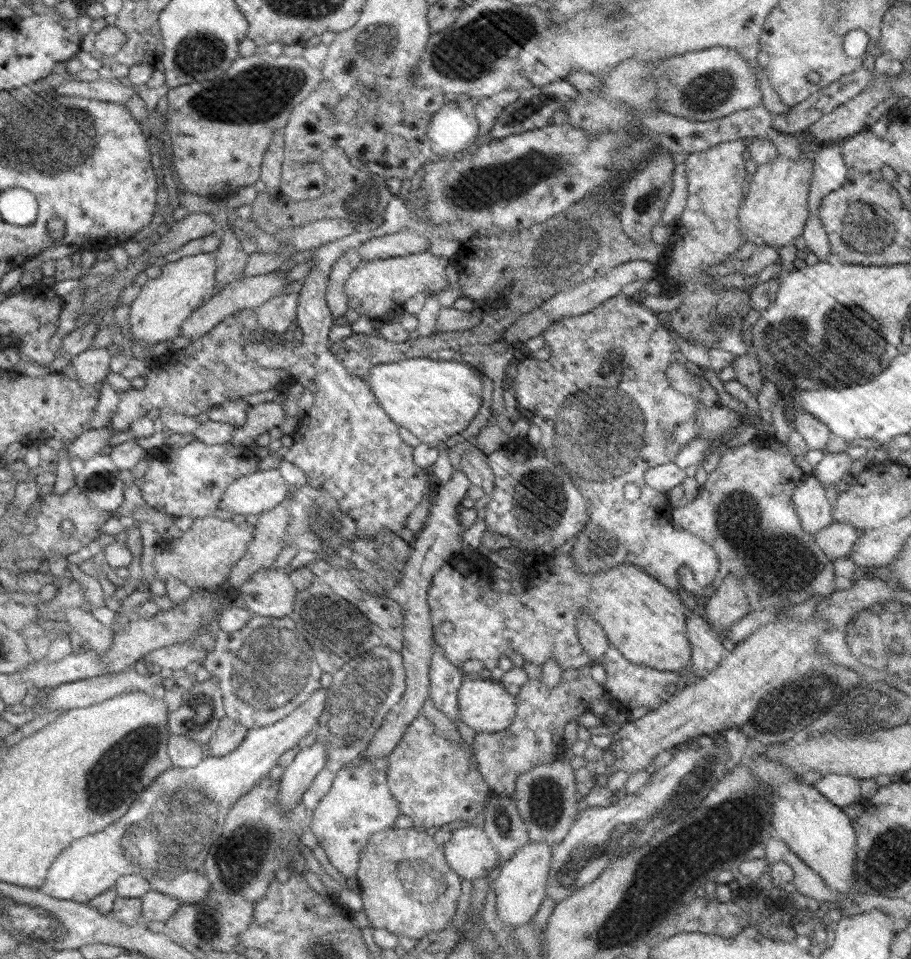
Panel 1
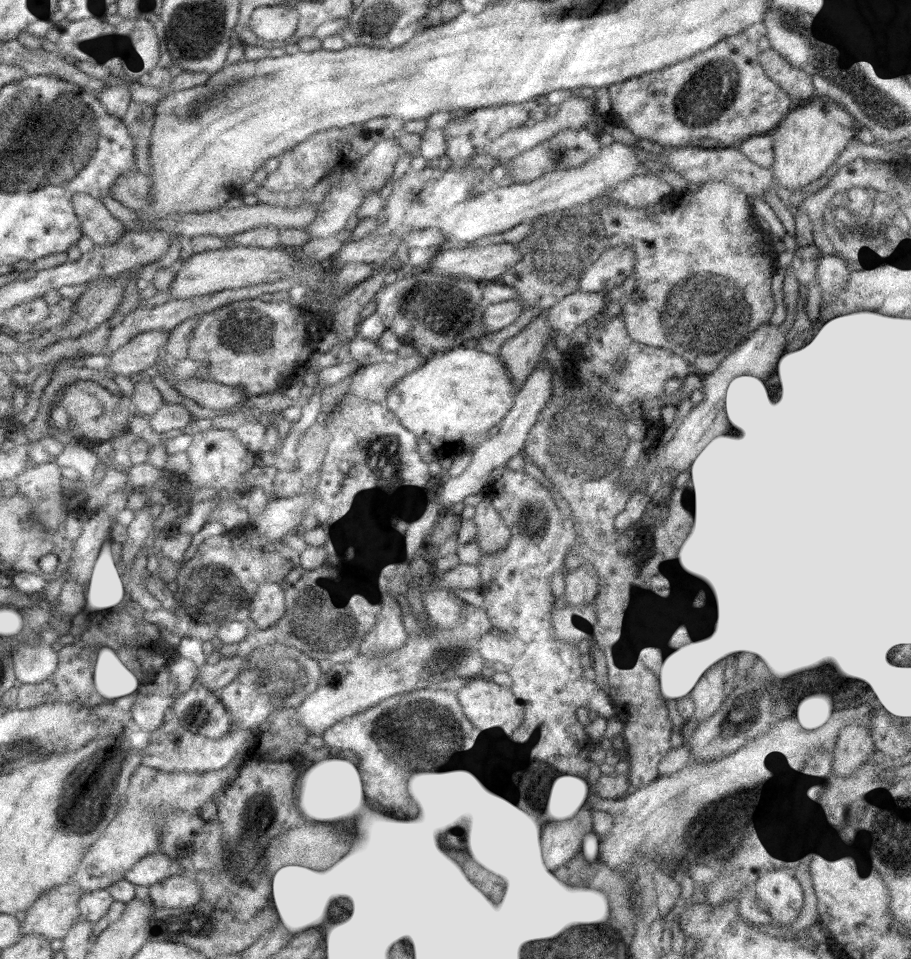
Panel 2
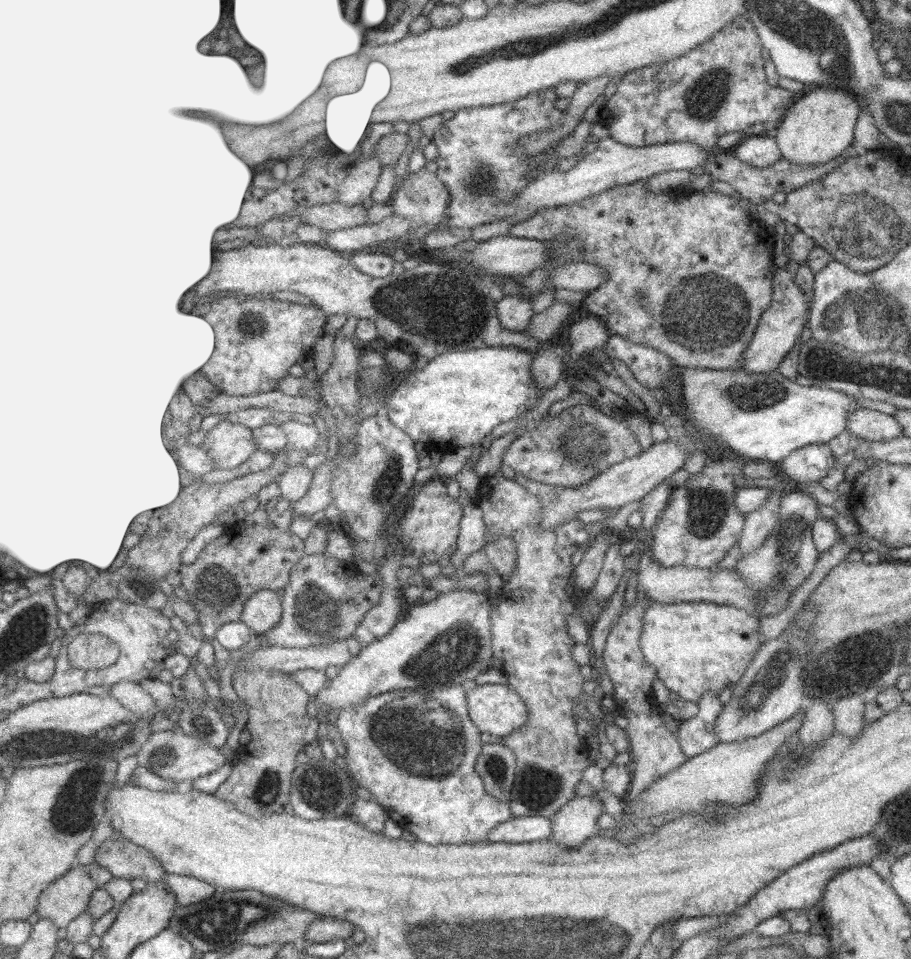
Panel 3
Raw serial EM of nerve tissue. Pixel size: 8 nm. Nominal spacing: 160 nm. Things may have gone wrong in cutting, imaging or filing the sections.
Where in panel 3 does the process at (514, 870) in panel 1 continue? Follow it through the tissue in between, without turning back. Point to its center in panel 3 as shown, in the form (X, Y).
(574, 823)

